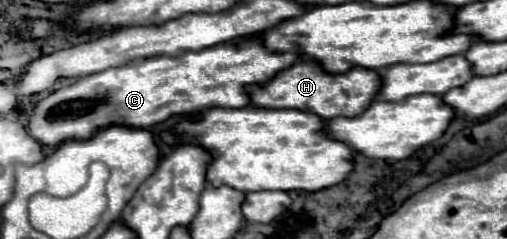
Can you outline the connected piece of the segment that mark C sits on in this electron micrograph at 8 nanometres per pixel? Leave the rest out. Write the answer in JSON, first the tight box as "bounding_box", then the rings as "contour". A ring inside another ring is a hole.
{"bounding_box":[29,36,301,146],"contour":[[[257,36],[241,38],[235,42],[223,42],[217,46],[203,48],[199,52],[183,52],[179,56],[155,56],[147,60],[139,60],[133,64],[107,68],[97,74],[89,74],[85,78],[79,78],[75,84],[65,86],[57,92],[51,92],[47,98],[37,102],[33,116],[29,118],[29,134],[39,140],[45,146],[59,146],[65,140],[85,140],[91,138],[93,132],[111,126],[111,124],[125,124],[133,128],[149,128],[153,124],[165,122],[169,116],[191,116],[199,114],[211,108],[245,108],[251,104],[247,86],[257,84],[263,86],[267,80],[271,80],[281,70],[289,68],[301,58],[299,52],[271,52],[263,48],[263,40]]]}

